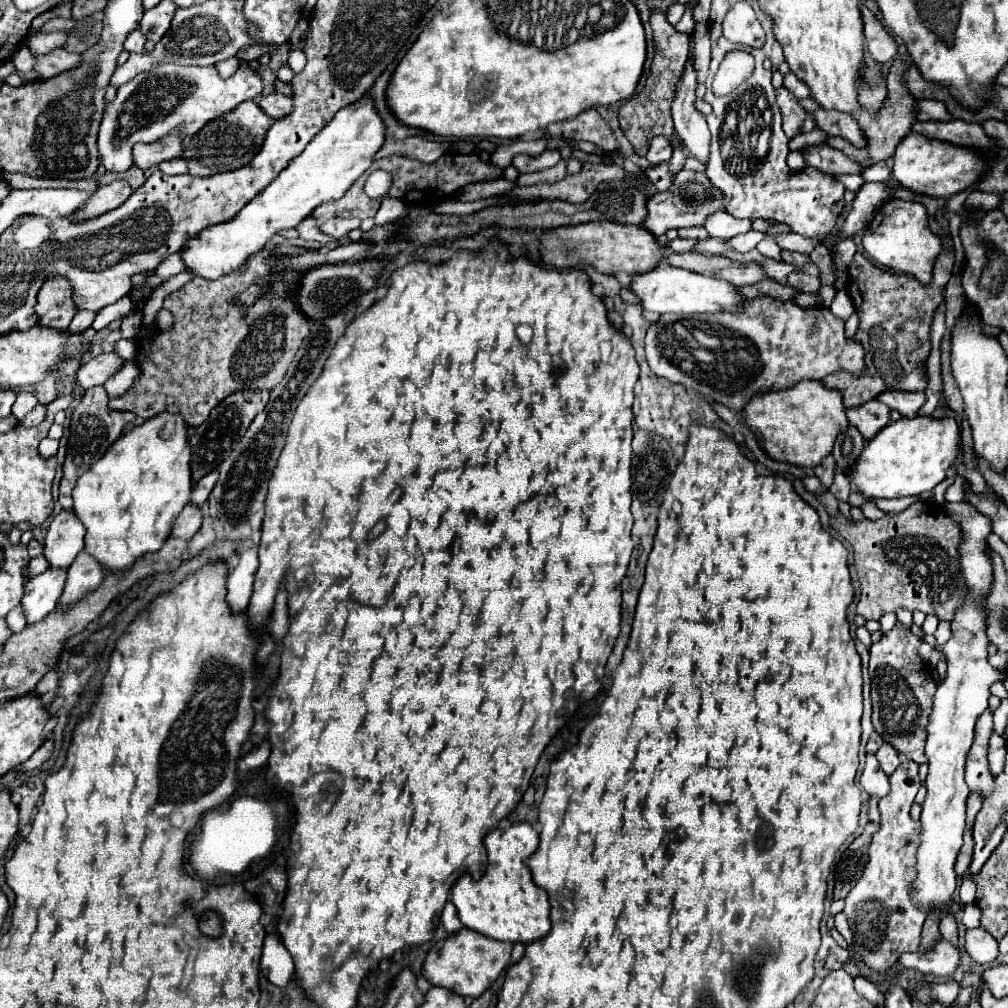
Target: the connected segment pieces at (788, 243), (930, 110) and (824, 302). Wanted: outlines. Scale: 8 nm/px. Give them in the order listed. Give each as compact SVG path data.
M778 233L778 235L770 235L778 245L780 249L786 249L786 251L798 251L798 253L812 253L814 247L818 245L818 241L810 239L810 237L804 237L800 233Z
M924 99L924 101L918 101L916 119L920 119L920 121L950 121L952 117L942 101Z
M822 285L818 291L819 305L829 308L836 294L832 285Z

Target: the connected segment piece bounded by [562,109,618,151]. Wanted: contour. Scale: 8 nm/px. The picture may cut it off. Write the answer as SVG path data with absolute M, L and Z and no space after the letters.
M588 109L574 119L564 121L562 135L570 139L586 139L604 151L616 151L618 143L608 123L598 115L596 109Z

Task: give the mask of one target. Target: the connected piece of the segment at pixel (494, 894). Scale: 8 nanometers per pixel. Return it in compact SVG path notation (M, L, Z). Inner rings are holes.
M518 821L508 829L494 829L484 839L488 851L488 867L476 881L472 875L462 875L452 887L450 901L456 905L464 927L478 931L490 939L510 943L530 943L546 937L550 931L550 901L546 889L532 881L526 859L538 847L538 829L532 823Z

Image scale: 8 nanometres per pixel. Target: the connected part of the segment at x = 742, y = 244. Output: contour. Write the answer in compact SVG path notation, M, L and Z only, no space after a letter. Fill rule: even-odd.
M750 231L750 233L746 233L746 235L736 235L736 237L732 237L730 245L732 245L736 251L750 251L750 249L754 249L764 237L766 237L766 233L762 233L762 231Z

